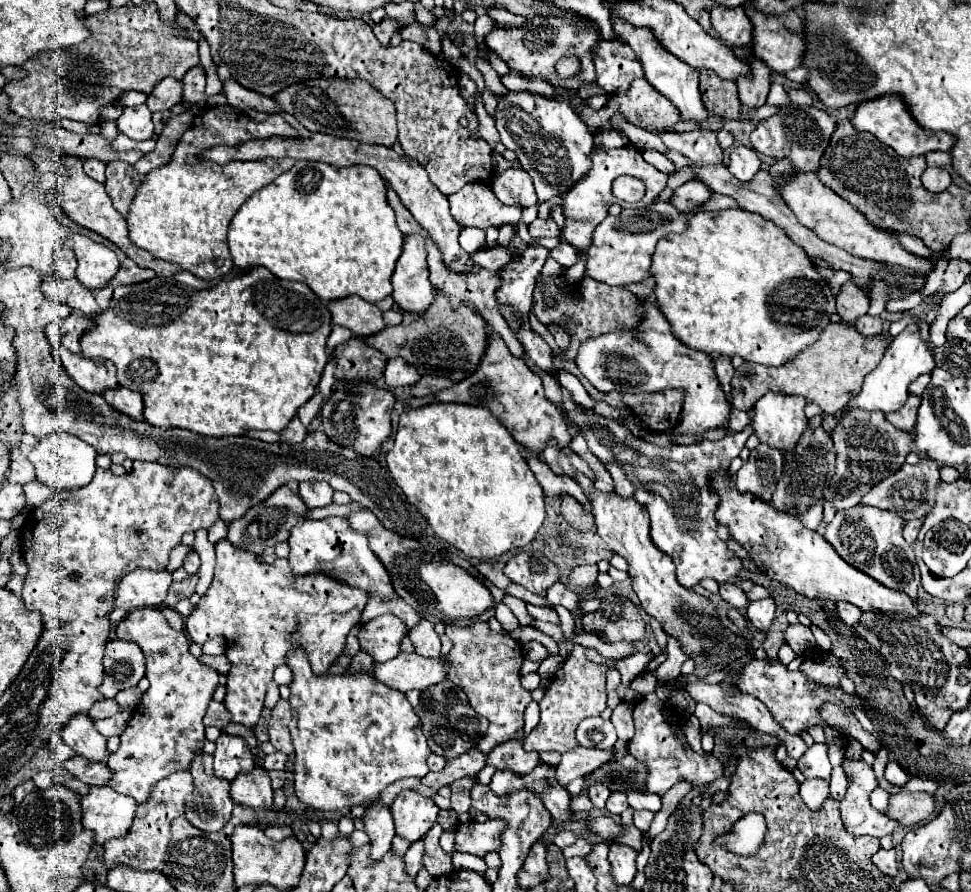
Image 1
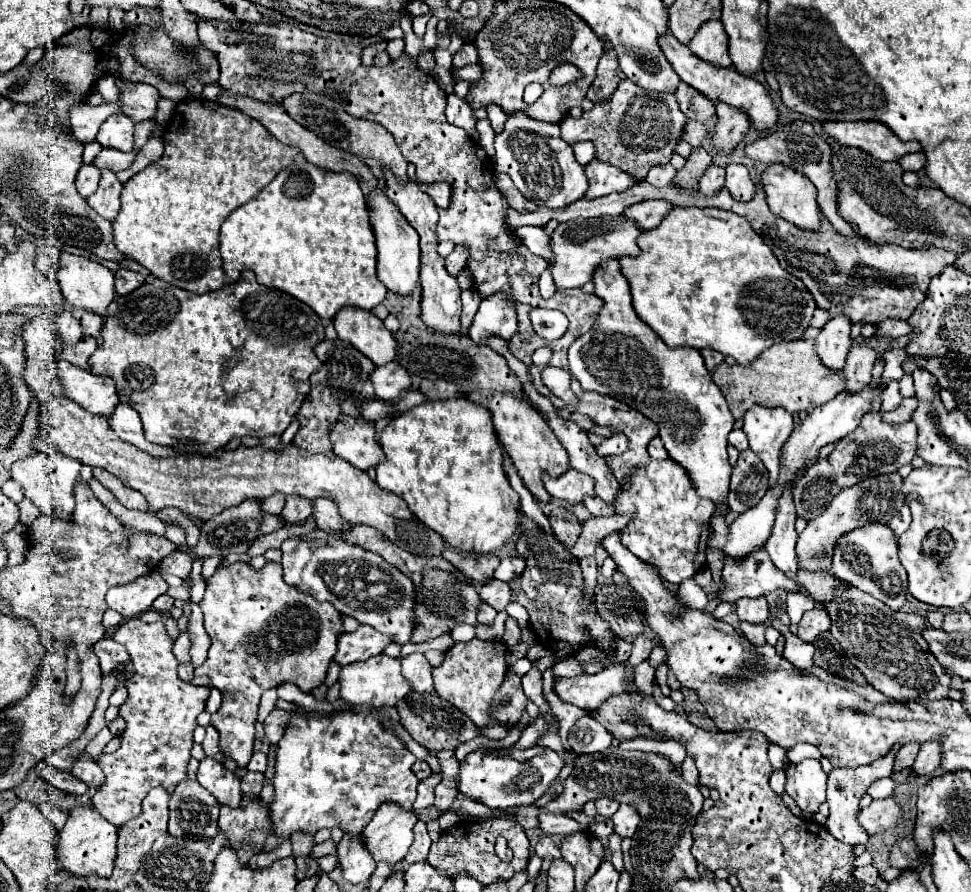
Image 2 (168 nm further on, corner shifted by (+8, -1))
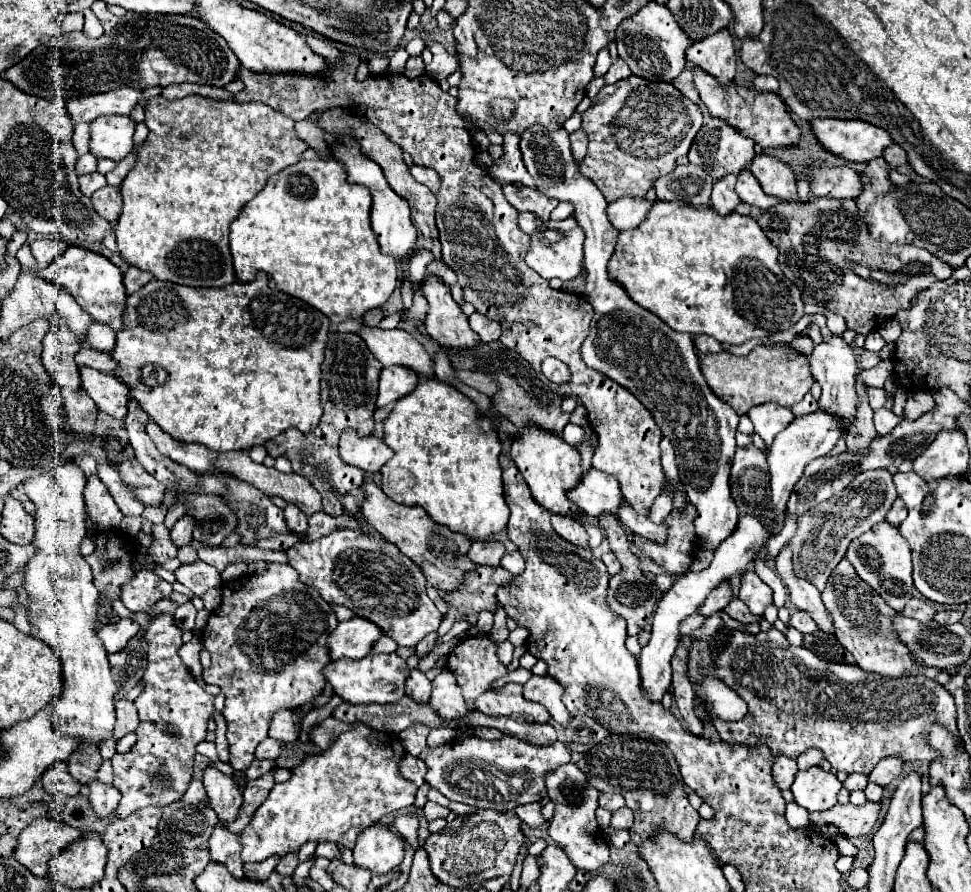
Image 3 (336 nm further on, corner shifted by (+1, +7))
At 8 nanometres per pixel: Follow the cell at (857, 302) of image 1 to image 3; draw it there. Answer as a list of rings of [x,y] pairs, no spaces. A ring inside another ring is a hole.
[[[832,336],[830,342],[818,344],[812,354],[810,354],[810,372],[814,380],[822,386],[822,396],[820,396],[820,410],[832,412],[832,416],[838,416],[842,420],[842,430],[850,428],[854,420],[854,412],[858,408],[858,394],[854,388],[854,376],[858,372],[856,364],[856,354],[854,350],[842,340],[842,336]]]

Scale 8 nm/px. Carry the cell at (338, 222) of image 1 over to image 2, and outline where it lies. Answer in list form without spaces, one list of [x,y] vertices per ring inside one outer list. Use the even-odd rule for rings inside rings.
[[[309,162],[281,170],[269,186],[225,218],[219,244],[225,274],[231,280],[237,280],[241,270],[249,268],[255,272],[259,284],[279,288],[299,298],[325,320],[333,318],[343,306],[373,310],[387,294],[387,288],[377,280],[375,272],[377,246],[369,208],[359,188],[359,180],[351,172],[323,172],[323,168]]]

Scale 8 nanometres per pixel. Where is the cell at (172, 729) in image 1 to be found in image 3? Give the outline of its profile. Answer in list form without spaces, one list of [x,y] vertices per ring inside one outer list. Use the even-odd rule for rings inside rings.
[[[156,616],[148,624],[144,638],[148,644],[144,692],[134,700],[140,714],[140,724],[136,728],[138,740],[130,752],[114,754],[112,758],[114,786],[122,794],[116,810],[118,818],[126,818],[144,806],[168,806],[182,798],[192,780],[196,746],[206,738],[206,722],[214,712],[214,696],[196,684],[178,656],[182,630],[174,626],[172,616]]]

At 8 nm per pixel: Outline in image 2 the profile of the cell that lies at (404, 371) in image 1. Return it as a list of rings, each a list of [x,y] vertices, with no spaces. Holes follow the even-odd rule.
[[[395,362],[377,366],[371,372],[371,382],[375,386],[375,396],[379,400],[393,400],[403,390],[407,390],[411,386],[409,372],[405,368],[401,368],[399,364],[395,364]]]

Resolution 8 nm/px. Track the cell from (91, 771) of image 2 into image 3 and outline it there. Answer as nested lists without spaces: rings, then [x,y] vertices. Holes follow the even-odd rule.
[[[90,782],[88,784],[88,802],[98,818],[108,818],[116,812],[116,806],[120,802],[120,794],[114,786],[102,784],[102,782]]]

